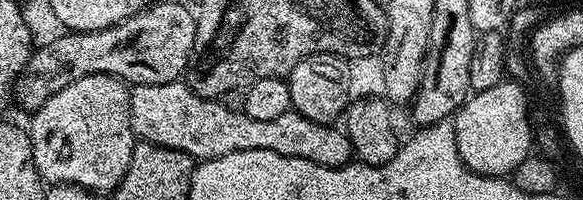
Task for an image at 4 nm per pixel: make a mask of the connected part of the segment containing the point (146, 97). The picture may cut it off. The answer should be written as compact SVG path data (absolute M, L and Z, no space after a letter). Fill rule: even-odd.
M186 82L174 84L137 84L130 89L131 94L131 128L140 141L157 146L165 146L173 150L181 150L194 156L196 161L221 158L237 150L273 150L273 154L281 154L289 158L305 158L309 162L317 162L326 168L339 168L350 164L353 160L351 139L346 131L335 124L322 124L305 118L294 110L281 114L281 118L272 118L269 122L261 122L258 118L249 118L244 112L231 112L219 100L205 100L198 96Z

